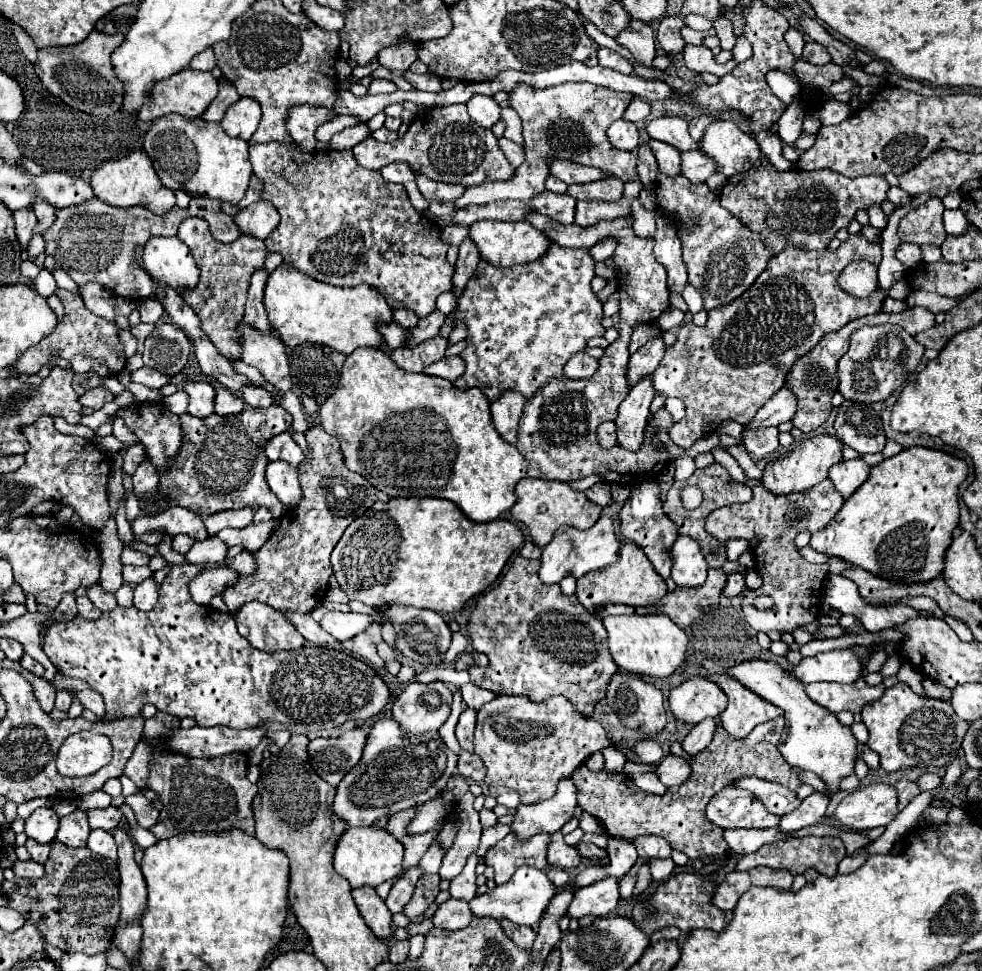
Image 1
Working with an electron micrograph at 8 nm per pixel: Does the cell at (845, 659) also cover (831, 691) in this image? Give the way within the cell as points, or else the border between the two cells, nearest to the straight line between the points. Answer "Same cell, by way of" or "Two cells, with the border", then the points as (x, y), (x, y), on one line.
Two cells, with the border (804, 686), (816, 682), (837, 682), (849, 684), (850, 682), (856, 681), (856, 678), (859, 678), (860, 674), (864, 671)

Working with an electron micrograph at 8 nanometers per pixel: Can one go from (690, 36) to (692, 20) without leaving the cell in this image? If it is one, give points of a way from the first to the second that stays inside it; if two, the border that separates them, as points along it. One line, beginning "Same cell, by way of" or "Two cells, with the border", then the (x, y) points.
Two cells, with the border (686, 25), (691, 27), (691, 29), (695, 29), (697, 31), (702, 32), (709, 31), (710, 29), (714, 28)

